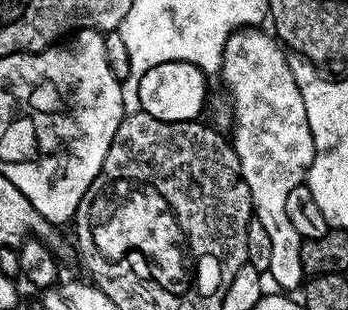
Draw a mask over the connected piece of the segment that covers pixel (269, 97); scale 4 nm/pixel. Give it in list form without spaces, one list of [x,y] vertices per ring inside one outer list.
[[[245,27],[232,33],[224,48],[224,62],[220,65],[218,77],[219,80],[224,80],[224,85],[232,96],[230,117],[234,125],[236,121],[236,130],[230,133],[230,140],[242,163],[242,175],[250,187],[254,217],[262,223],[262,227],[266,227],[266,235],[270,235],[270,263],[266,270],[267,276],[272,276],[284,288],[281,290],[292,291],[288,289],[299,290],[303,286],[306,274],[300,254],[302,239],[298,231],[294,231],[294,223],[290,223],[286,215],[286,198],[290,195],[292,185],[305,184],[310,163],[314,163],[314,135],[310,135],[306,103],[302,99],[302,90],[292,74],[289,58],[275,36],[271,32],[263,33],[264,31],[260,27]]]

